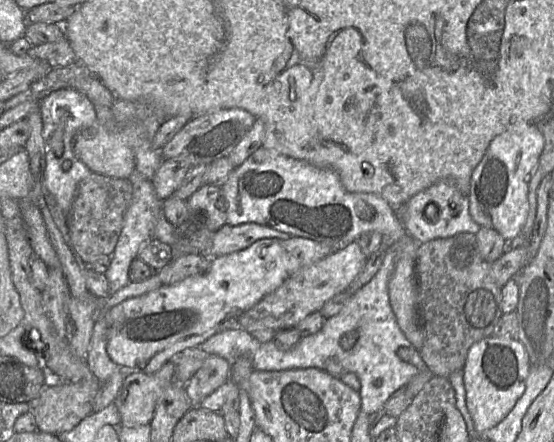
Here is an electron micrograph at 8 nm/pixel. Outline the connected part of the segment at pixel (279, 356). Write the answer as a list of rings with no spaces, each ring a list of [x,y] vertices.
[[[391,247],[375,276],[350,297],[342,310],[326,319],[318,332],[302,337],[289,350],[280,350],[273,341],[262,342],[238,327],[214,334],[199,347],[208,354],[226,359],[231,365],[240,357],[247,357],[257,371],[317,368],[335,378],[353,373],[361,384],[361,410],[371,415],[384,407],[391,395],[419,372],[414,365],[397,356],[400,347],[413,345],[401,331],[389,300],[388,283],[396,261],[397,251]]]

